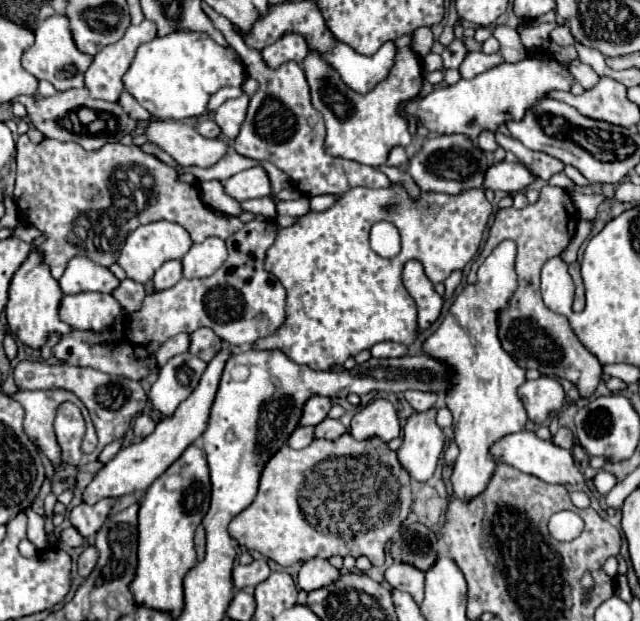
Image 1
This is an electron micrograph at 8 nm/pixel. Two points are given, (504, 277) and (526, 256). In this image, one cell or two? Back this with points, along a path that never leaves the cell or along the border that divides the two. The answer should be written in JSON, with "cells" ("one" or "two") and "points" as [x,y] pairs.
{"cells":"two","points":[[502,242],[512,240],[517,247],[515,270],[518,276],[518,284],[517,289],[513,292],[506,305]]}

